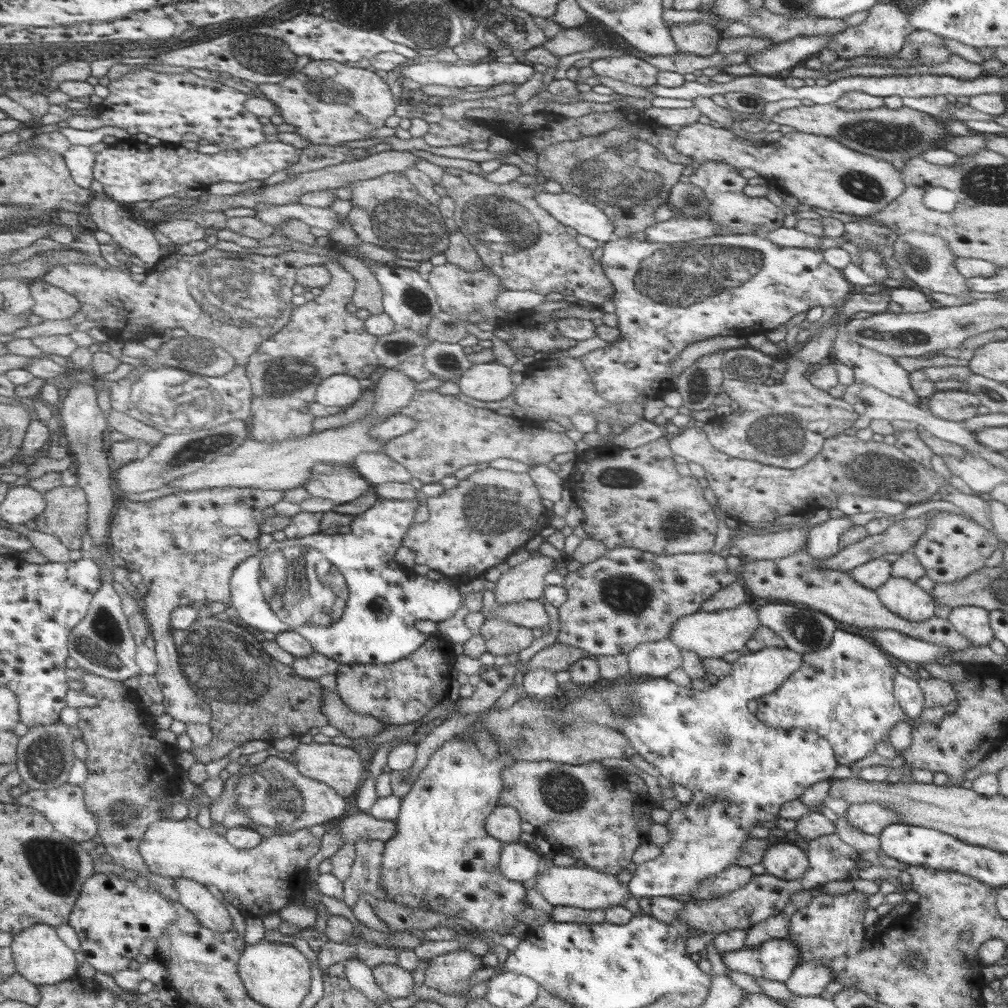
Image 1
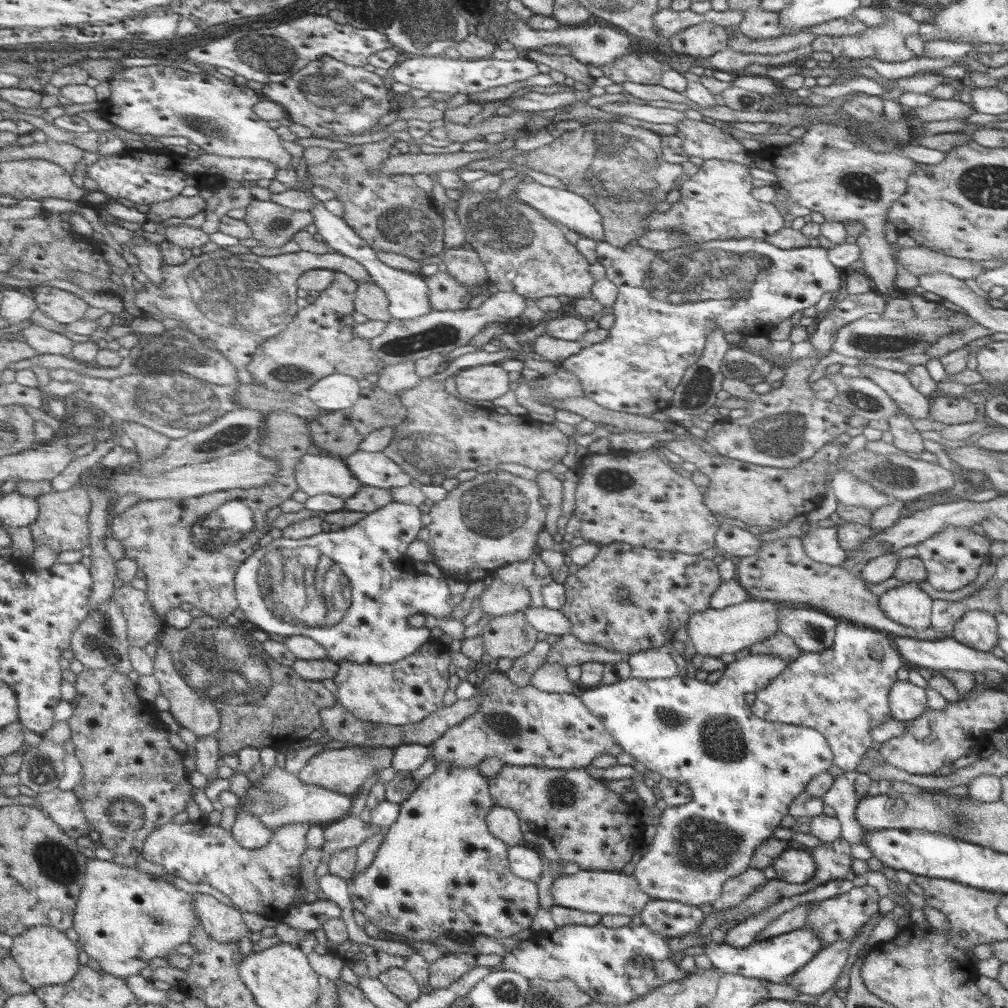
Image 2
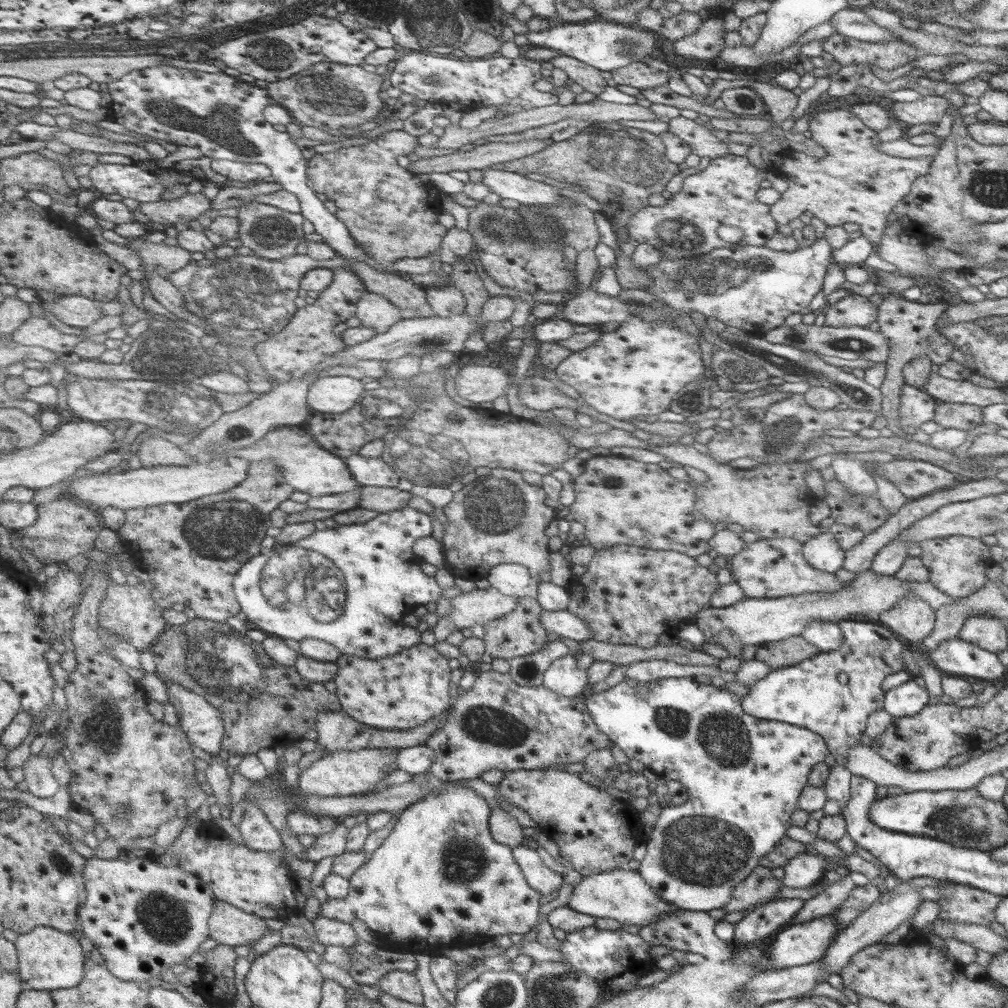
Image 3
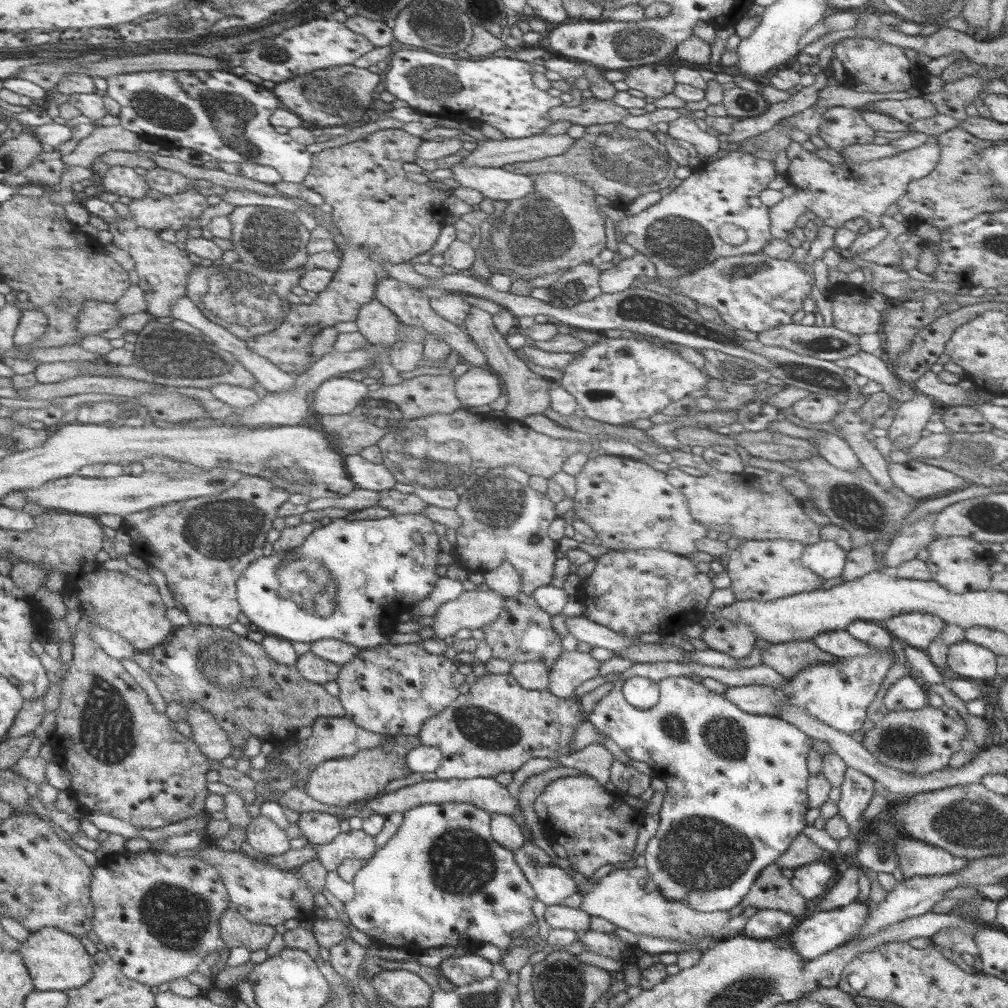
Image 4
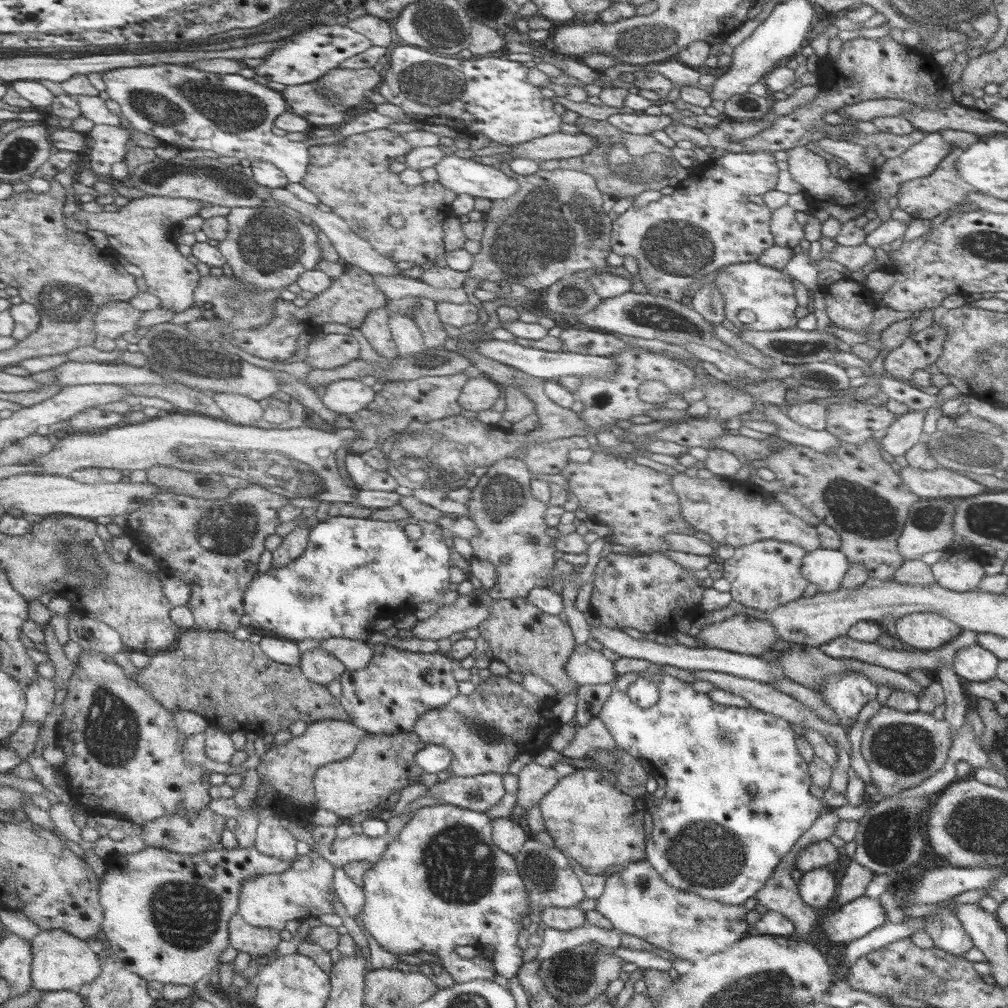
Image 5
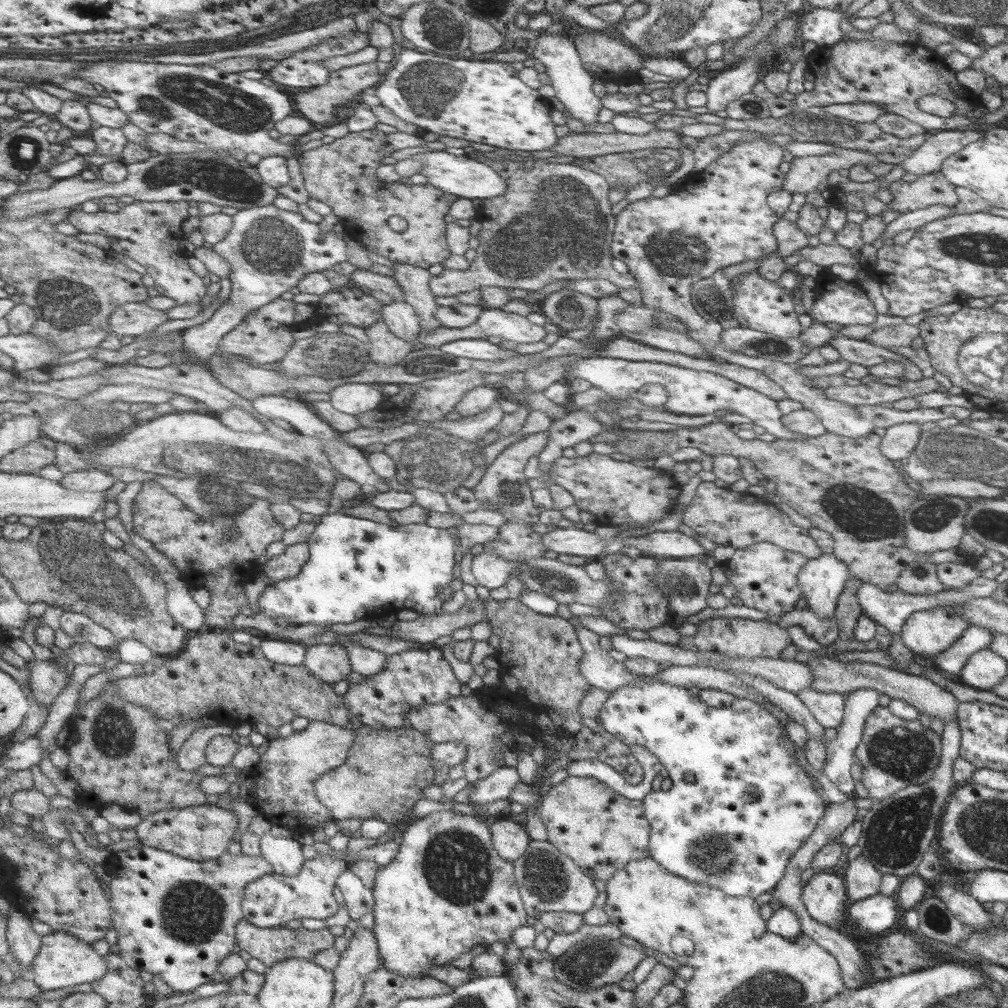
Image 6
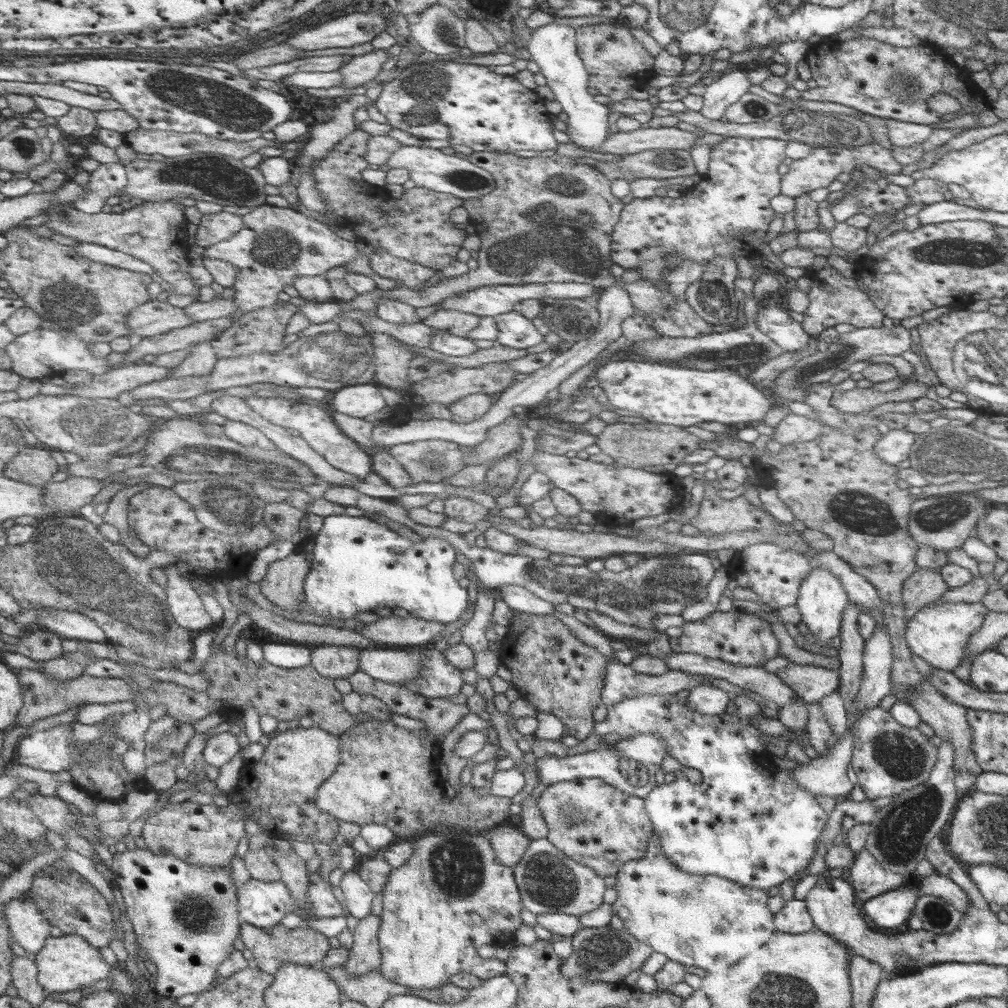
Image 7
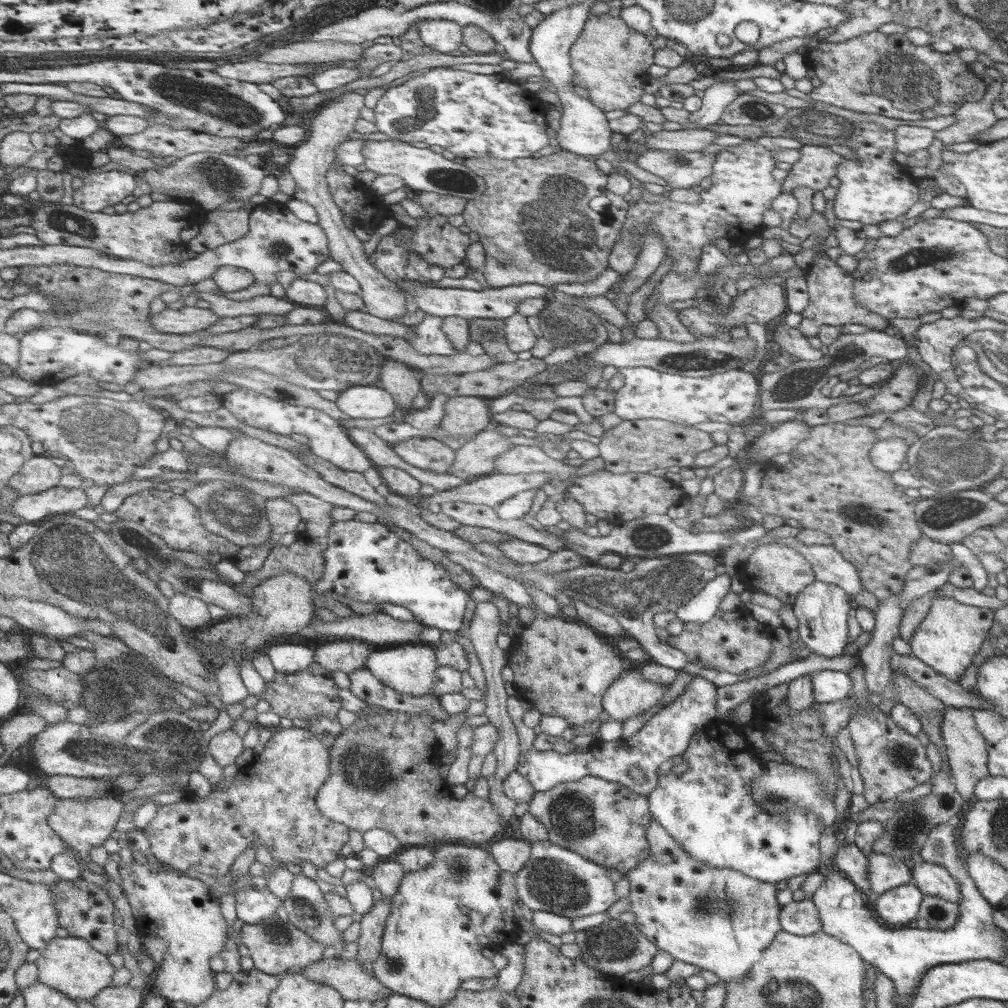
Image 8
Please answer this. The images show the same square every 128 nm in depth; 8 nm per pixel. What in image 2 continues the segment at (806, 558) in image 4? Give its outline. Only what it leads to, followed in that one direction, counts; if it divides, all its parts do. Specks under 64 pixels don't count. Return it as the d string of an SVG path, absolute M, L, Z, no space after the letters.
M838 525L828 528L812 527L802 536L805 551L820 564L840 566L846 560L848 552L841 547L837 531Z

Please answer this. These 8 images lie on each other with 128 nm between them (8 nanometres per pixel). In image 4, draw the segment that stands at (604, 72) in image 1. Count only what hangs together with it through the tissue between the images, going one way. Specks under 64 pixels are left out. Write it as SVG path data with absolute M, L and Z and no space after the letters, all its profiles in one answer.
M658 63L644 67L626 68L620 70L626 77L623 81L634 90L644 92L650 98L662 98L664 94L673 92L677 83L673 77L673 70Z

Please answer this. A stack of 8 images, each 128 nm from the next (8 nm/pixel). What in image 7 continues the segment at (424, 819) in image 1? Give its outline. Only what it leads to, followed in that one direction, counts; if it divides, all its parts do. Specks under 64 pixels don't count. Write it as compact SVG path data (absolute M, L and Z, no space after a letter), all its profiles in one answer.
M440 830L435 832L418 835L417 838L412 840L412 854L413 856L402 866L391 871L388 881L385 884L381 894L383 902L383 910L381 914L380 926L380 945L381 945L381 961L382 964L379 968L379 973L400 986L408 986L414 990L430 990L430 988L440 988L442 984L450 983L450 976L458 974L458 972L468 972L478 976L478 978L489 981L491 978L500 976L507 972L504 961L496 958L480 958L476 954L476 946L478 944L491 944L494 942L502 942L502 940L512 941L512 934L522 924L520 920L520 910L522 910L523 900L520 900L520 889L516 888L514 882L515 874L513 868L508 865L502 865L497 860L496 850L493 848L492 842L486 837L485 833L470 833L466 830Z

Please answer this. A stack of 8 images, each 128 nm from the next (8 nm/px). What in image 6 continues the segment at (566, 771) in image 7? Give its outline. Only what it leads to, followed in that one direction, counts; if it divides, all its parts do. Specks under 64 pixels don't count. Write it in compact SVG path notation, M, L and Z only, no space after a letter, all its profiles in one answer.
M632 746L630 750L644 770L645 776L641 784L627 784L621 779L619 773L610 766L592 759L572 761L566 768L568 777L594 778L629 800L644 801L651 792L654 778L660 773L661 764L655 755L651 754L644 746Z

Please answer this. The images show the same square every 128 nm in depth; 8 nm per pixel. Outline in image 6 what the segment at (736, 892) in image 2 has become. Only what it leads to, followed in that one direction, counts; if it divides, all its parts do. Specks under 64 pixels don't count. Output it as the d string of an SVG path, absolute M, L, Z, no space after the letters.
M849 799L847 802L842 802L842 804L830 803L828 811L822 816L821 822L817 824L816 830L802 843L801 848L793 855L793 859L782 876L781 882L771 891L773 898L778 899L782 907L786 907L798 915L801 933L817 941L822 948L825 948L826 951L833 953L833 955L837 957L838 964L841 965L841 975L844 977L845 988L848 988L848 990L858 990L858 988L866 987L869 984L868 963L866 963L865 950L861 947L860 941L837 929L830 928L829 925L822 924L821 921L814 920L814 918L810 916L804 901L805 883L800 878L802 872L812 868L812 863L816 859L817 853L821 852L822 848L826 846L826 843L833 841L836 836L841 836L842 832L846 830L846 827L850 826L854 820L860 819L862 815L863 812L856 809L852 799Z

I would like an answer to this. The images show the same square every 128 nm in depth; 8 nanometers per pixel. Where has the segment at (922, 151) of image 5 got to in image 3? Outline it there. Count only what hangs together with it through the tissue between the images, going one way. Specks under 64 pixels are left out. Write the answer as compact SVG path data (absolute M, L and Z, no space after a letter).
M834 109L831 111L818 111L808 122L809 130L812 133L812 140L815 140L827 155L817 158L807 155L802 148L787 148L782 152L782 170L784 178L788 182L788 189L770 208L777 220L777 224L784 226L790 220L798 218L803 212L812 212L816 218L823 220L827 226L842 226L846 222L856 222L860 225L860 232L872 245L875 251L880 243L884 230L887 227L886 218L893 211L893 208L911 192L913 182L924 176L934 162L932 157L906 158L890 156L889 153L881 152L878 147L877 131L868 128L852 111Z

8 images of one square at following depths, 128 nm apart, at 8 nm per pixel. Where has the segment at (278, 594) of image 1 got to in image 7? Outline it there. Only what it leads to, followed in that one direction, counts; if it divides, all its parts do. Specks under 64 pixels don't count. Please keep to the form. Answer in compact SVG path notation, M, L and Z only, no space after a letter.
M344 513L328 516L323 522L320 532L312 538L313 560L304 580L304 598L300 600L304 607L300 608L301 611L315 612L326 620L345 620L357 612L374 612L378 606L391 609L398 606L413 617L447 625L456 622L468 608L468 592L460 588L453 572L457 552L450 542L437 537L421 537L422 541L412 542L366 516L353 517Z

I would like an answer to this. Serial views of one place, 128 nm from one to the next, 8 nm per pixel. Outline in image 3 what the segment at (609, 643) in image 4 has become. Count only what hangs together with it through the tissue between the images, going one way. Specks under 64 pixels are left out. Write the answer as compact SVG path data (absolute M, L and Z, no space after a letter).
M568 609L556 612L543 610L541 623L546 631L555 632L560 637L564 636L564 638L570 638L570 640L576 640L576 642L592 639L592 633L590 633L588 625L570 613Z

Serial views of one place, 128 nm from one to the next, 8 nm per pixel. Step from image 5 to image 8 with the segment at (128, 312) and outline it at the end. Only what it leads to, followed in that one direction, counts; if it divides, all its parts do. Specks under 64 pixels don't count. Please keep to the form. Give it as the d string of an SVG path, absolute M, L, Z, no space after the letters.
M172 305L160 314L150 314L150 320L157 332L172 335L193 335L217 324L221 319L209 309Z

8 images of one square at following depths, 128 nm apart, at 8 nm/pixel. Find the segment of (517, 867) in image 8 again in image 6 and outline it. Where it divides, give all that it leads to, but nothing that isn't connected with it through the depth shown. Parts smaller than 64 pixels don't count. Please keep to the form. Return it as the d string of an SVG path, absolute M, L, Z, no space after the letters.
M490 820L490 828L493 832L493 844L506 861L521 859L528 850L531 843L528 831L520 824L510 820Z

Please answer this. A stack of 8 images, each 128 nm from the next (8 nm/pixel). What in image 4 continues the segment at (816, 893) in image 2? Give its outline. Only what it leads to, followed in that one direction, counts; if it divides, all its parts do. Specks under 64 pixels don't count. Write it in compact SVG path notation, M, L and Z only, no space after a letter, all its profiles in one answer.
M762 909L748 918L746 925L741 930L745 937L760 939L777 939L785 936L792 928L794 917L784 910Z

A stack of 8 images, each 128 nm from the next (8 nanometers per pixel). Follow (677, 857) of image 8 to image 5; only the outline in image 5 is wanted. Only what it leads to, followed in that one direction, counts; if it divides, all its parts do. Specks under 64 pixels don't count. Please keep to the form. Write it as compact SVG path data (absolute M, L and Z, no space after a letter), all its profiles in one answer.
M646 861L631 863L622 872L612 874L606 881L595 909L608 918L613 928L621 934L642 938L661 952L668 950L676 958L693 963L738 944L742 934L748 934L748 910L744 905L706 900L698 893L674 888Z

